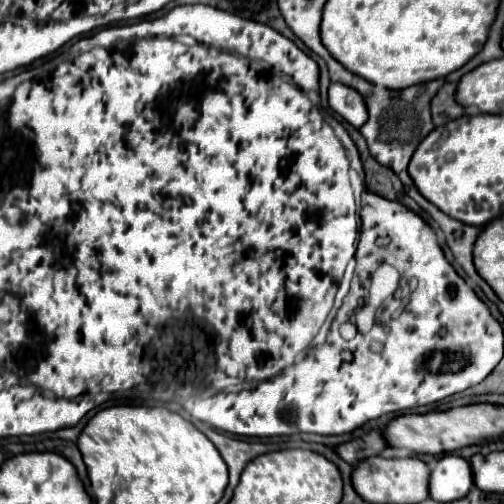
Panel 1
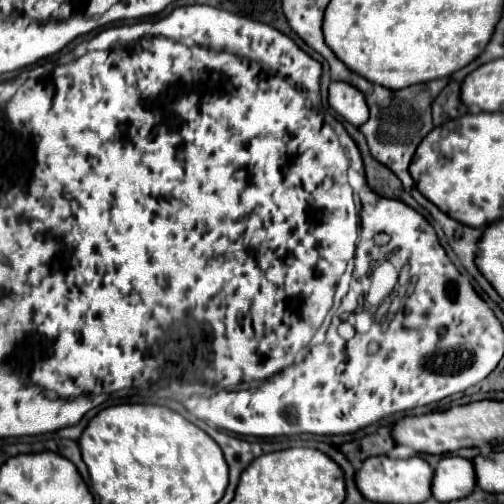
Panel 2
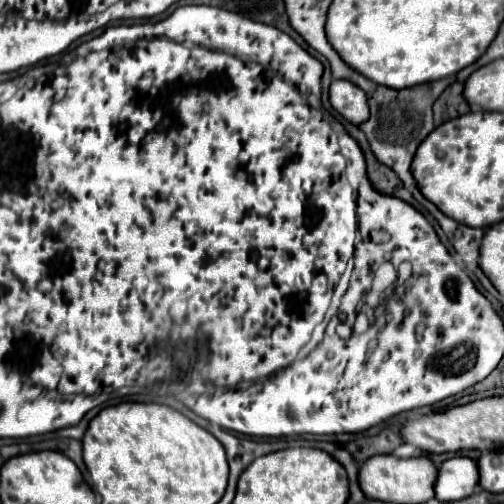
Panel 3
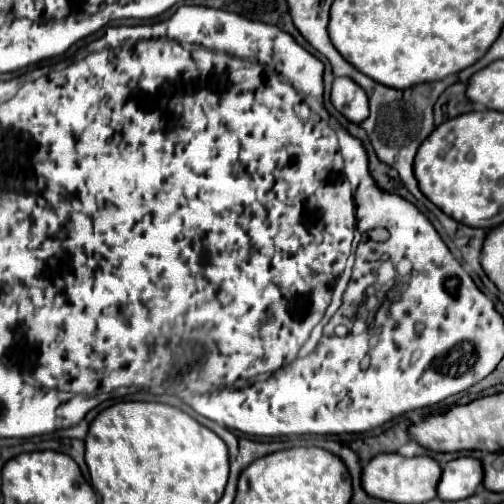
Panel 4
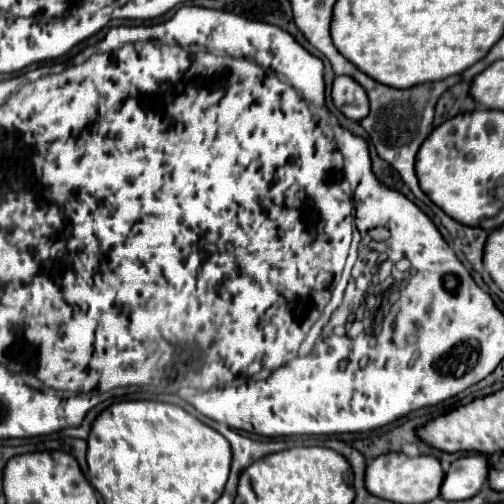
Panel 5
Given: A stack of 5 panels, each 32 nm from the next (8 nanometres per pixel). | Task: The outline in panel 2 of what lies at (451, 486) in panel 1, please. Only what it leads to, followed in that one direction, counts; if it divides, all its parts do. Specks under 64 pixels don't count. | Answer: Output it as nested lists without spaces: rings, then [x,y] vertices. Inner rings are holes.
[[[448,456],[438,462],[432,478],[432,498],[440,502],[452,502],[468,496],[476,488],[474,466],[460,456]]]

